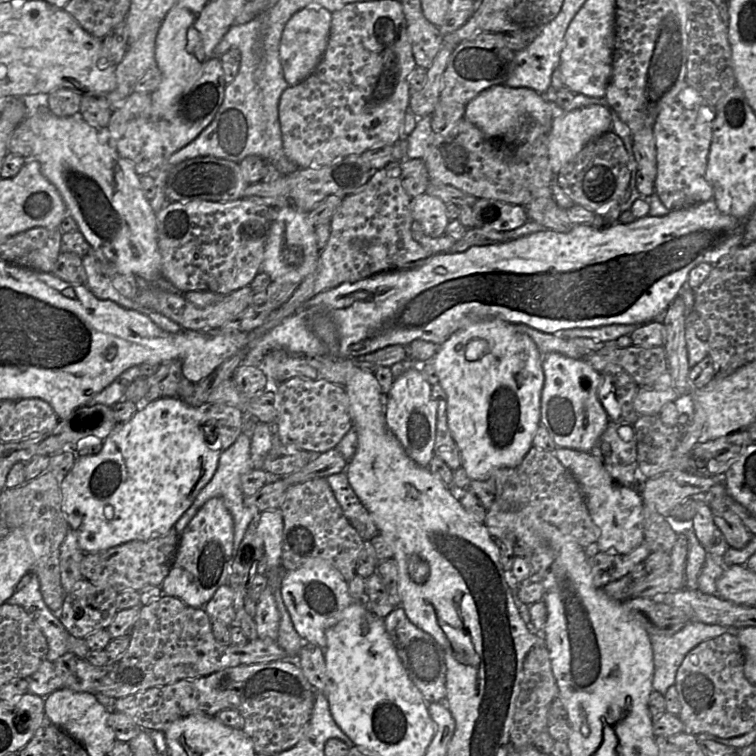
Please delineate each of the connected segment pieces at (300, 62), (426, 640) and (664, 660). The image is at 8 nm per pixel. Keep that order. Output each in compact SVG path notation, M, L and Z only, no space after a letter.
M310 5L296 12L286 23L282 32L279 56L283 69L284 79L289 86L304 81L319 64L325 52L332 13L319 5Z
M395 607L383 620L408 677L420 691L424 700L428 704L444 702L446 698L446 662L441 646L434 637L410 622L402 607Z
M689 621L671 636L648 634L654 655L653 690L663 696L675 684L676 674L685 656L701 642L730 632L730 628Z

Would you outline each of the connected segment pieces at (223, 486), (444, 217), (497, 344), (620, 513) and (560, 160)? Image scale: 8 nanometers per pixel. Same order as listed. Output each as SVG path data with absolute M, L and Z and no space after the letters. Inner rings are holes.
M241 432L236 441L226 450L224 450L219 458L217 469L207 483L207 485L199 492L192 505L186 510L186 512L175 523L174 528L179 534L185 530L187 525L196 515L198 510L211 498L220 497L224 500L224 503L230 512L234 521L234 538L233 538L233 559L237 553L238 547L244 537L244 534L249 524L259 516L255 508L250 508L244 503L244 494L241 490L241 477L253 469L250 453L251 438L245 433Z
M427 192L416 196L411 200L411 211L413 221L420 223L425 235L433 238L444 235L450 219L440 198Z
M499 319L464 326L439 346L432 363L447 395L448 427L460 450L462 468L470 480L484 480L497 469L518 466L533 446L541 422L542 361L542 352L527 334Z
M557 448L555 456L576 478L585 497L590 517L599 529L596 550L603 553L627 554L644 542L643 501L635 488L617 483L591 452Z
M590 105L572 111L559 110L552 119L548 134L549 164L554 177L589 142L611 129L611 115L601 105Z

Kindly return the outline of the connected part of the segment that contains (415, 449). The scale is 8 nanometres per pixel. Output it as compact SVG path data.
M419 366L395 378L385 396L385 419L388 429L400 442L406 454L421 467L428 467L434 456L437 402L432 397L431 387L421 374Z

